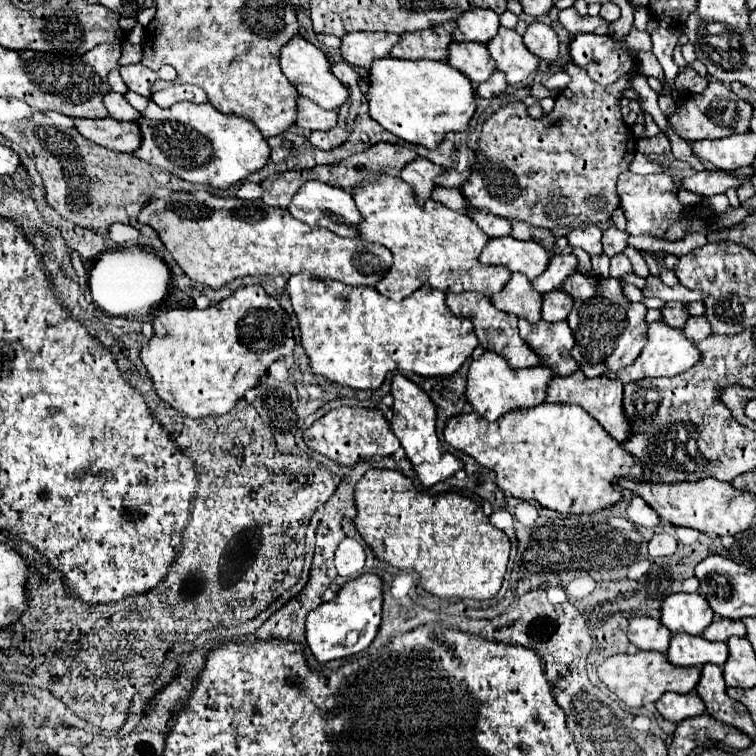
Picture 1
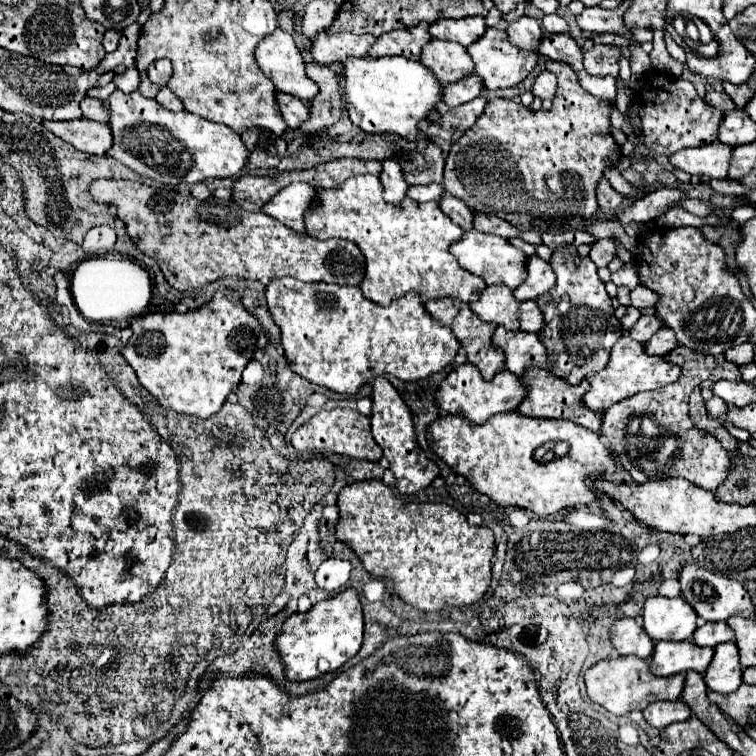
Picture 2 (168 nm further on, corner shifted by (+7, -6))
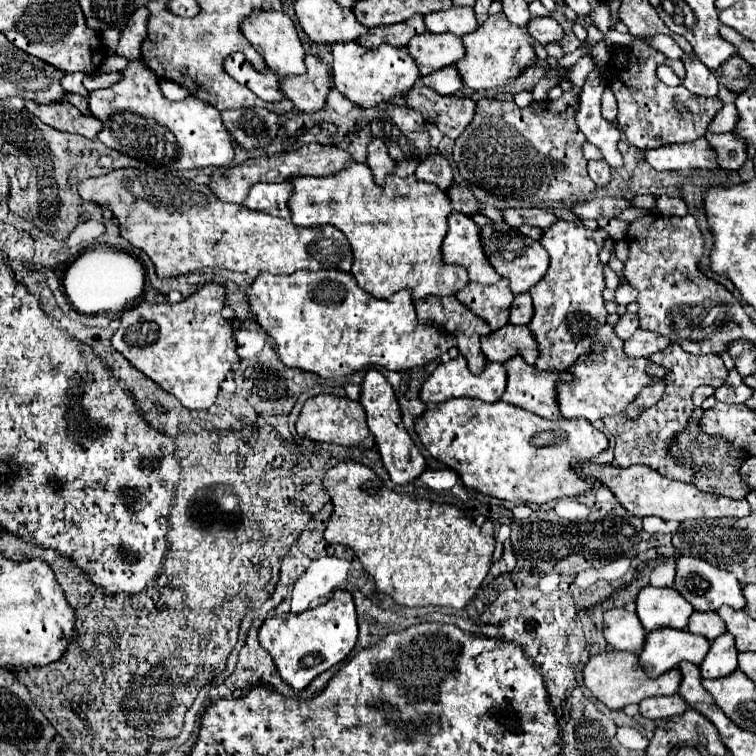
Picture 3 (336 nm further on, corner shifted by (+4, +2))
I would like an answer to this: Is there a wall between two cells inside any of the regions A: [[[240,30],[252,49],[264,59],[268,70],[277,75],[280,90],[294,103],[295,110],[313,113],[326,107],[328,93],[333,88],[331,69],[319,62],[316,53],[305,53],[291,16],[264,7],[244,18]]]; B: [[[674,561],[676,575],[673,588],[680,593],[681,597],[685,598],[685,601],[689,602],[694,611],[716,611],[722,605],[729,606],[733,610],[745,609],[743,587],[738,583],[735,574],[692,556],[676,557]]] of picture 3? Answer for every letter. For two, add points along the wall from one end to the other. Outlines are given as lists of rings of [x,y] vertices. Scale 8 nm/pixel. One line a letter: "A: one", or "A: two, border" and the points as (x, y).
A: two, border (306, 54), (303, 59), (304, 70), (301, 74), (285, 75), (278, 78)
B: one

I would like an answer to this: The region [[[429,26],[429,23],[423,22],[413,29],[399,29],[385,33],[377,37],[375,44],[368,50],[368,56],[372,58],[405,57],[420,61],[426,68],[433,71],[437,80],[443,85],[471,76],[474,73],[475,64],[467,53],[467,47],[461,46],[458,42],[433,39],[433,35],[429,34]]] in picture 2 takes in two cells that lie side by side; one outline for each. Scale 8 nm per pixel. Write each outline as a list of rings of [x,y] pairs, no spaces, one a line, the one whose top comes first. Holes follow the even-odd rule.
[[[423,22],[413,29],[399,29],[385,33],[377,37],[375,44],[368,50],[368,56],[405,57],[420,61],[421,51],[425,45],[434,41],[433,35],[429,34],[429,26],[429,23]]]
[[[434,39],[429,42],[421,51],[420,62],[432,70],[443,85],[461,81],[471,76],[475,69],[467,47],[453,41]]]

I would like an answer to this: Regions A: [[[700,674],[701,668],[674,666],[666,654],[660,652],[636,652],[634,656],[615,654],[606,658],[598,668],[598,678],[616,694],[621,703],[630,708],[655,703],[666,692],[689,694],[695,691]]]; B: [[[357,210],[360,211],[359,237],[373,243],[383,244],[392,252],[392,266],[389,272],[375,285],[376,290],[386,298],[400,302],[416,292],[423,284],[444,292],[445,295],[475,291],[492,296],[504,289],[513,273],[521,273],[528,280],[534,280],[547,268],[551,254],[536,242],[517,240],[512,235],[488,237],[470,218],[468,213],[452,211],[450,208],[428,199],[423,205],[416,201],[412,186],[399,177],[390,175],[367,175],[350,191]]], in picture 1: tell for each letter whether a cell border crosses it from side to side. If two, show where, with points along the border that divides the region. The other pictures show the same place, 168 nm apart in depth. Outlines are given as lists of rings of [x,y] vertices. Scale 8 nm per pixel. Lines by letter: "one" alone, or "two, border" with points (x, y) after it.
A: one
B: two, border (489, 237), (478, 256), (478, 260), (484, 264), (504, 266), (512, 273)

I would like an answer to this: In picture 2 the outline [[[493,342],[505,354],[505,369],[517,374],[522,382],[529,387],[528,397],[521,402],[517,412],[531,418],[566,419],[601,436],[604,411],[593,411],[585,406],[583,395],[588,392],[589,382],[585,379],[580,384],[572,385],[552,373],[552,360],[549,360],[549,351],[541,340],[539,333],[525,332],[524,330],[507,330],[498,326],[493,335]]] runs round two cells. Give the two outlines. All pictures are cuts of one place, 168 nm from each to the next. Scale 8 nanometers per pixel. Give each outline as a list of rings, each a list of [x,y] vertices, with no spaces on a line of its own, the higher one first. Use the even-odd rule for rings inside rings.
[[[498,326],[493,342],[505,354],[505,369],[510,373],[520,376],[532,367],[551,371],[552,360],[549,360],[549,351],[539,333],[507,330],[504,326]]]
[[[536,367],[528,369],[528,373],[520,375],[520,378],[522,382],[528,385],[530,390],[528,397],[525,397],[525,401],[521,402],[519,408],[516,410],[519,414],[530,416],[531,418],[571,420],[575,424],[580,424],[601,436],[604,411],[593,411],[585,406],[583,395],[588,392],[588,388],[590,387],[586,379],[581,381],[580,384],[572,385],[566,382],[565,379],[554,375],[550,370]]]

